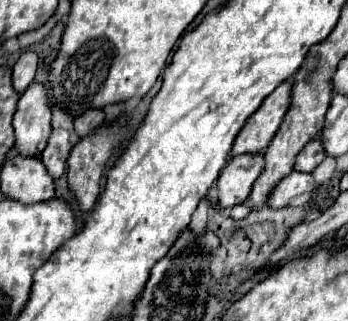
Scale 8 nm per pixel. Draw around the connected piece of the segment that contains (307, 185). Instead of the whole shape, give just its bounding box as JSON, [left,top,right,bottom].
[268,172,316,208]

